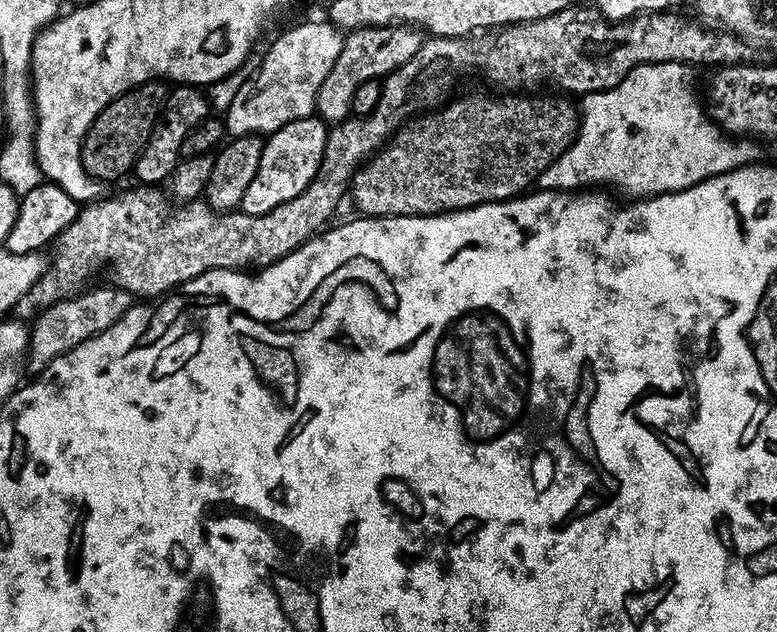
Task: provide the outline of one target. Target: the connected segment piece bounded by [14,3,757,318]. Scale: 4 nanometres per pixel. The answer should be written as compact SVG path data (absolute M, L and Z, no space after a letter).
M579 3L574 6L570 6L566 10L558 10L558 14L550 14L546 18L538 18L537 20L528 20L525 24L510 24L499 30L488 30L483 34L473 34L471 36L434 36L429 35L427 39L423 41L418 50L418 54L414 54L414 58L410 58L410 62L402 62L402 66L398 66L398 70L394 70L390 75L385 76L382 81L382 98L378 98L378 106L374 106L374 110L370 114L365 116L352 116L347 120L343 120L340 124L331 125L328 137L326 138L326 150L322 150L322 162L318 166L318 174L310 182L310 186L306 186L306 190L302 190L302 194L298 194L298 198L290 198L290 202L282 202L282 206L274 206L274 210L270 210L266 214L261 216L255 216L254 214L246 214L239 210L233 210L231 212L215 212L203 199L197 198L181 203L180 208L176 208L168 216L168 204L164 201L164 196L160 193L161 189L156 186L135 186L129 192L120 192L117 196L107 198L101 198L99 200L93 200L85 203L81 207L80 213L74 218L74 222L70 222L70 226L66 226L66 230L61 232L58 239L55 241L54 249L56 248L56 257L53 255L50 260L50 267L45 272L44 277L38 282L34 282L34 286L30 286L30 290L25 296L23 296L14 309L15 315L20 318L35 317L41 310L48 308L51 304L55 304L56 301L65 299L77 290L83 289L84 284L92 275L95 274L99 268L104 268L109 264L112 267L112 276L117 285L121 288L125 288L127 292L131 292L133 297L136 298L159 298L173 290L179 289L181 284L190 282L195 276L201 276L206 274L210 270L222 270L223 268L230 268L233 270L259 270L270 266L274 262L278 262L286 254L290 254L298 246L302 246L305 242L312 239L313 236L325 231L329 227L332 215L336 212L336 207L340 204L340 199L349 195L352 187L352 179L356 173L356 169L360 165L364 164L372 156L375 156L409 120L413 119L417 114L427 114L433 110L439 109L441 106L449 103L452 91L456 88L456 83L463 78L467 72L480 72L480 76L484 80L489 80L492 84L497 84L497 89L503 90L508 94L520 94L525 90L540 90L543 84L549 84L549 89L559 90L564 94L571 94L576 98L583 98L590 92L605 92L610 90L614 86L618 86L628 77L635 68L640 64L665 64L666 62L674 62L675 64L687 64L689 66L695 66L695 64L712 64L711 66L727 66L729 64L751 64L757 59L757 49L753 47L749 41L741 40L739 36L734 35L727 30L708 30L712 32L704 32L705 25L703 23L695 24L692 20L683 20L682 17L676 16L675 11L669 10L667 12L653 12L646 16L633 16L630 20L622 20L619 22L609 22L604 19L600 14L599 8L595 6L589 6L589 8L583 8Z

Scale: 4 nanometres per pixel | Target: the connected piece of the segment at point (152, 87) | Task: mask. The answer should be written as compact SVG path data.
M155 79L146 84L139 84L137 88L131 88L129 92L124 92L118 98L111 100L98 114L98 118L94 118L94 122L84 135L80 157L86 174L101 182L120 180L127 172L129 175L135 169L136 160L142 154L154 130L169 91L167 83Z

